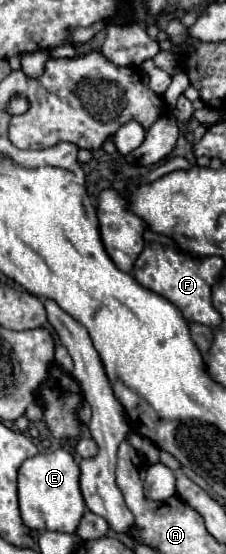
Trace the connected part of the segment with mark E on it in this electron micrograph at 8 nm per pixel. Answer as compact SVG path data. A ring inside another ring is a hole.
M56 449L40 453L24 461L18 471L20 515L28 529L60 529L62 533L76 533L86 511L80 491L80 467L70 451Z

